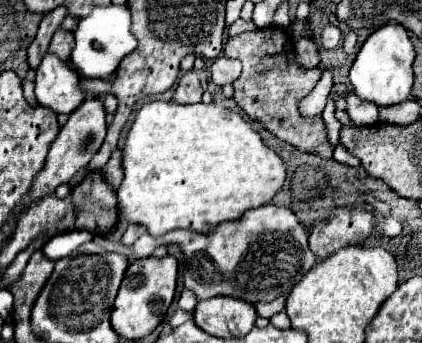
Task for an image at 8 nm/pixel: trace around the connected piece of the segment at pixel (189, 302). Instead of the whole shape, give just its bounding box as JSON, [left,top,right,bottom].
[178,289,198,311]

